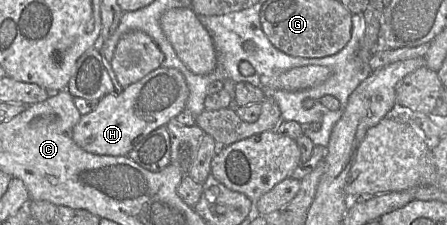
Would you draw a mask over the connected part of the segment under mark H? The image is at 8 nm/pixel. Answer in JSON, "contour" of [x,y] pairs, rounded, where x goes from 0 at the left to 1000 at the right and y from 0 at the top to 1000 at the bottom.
{"contour":[[[356,298],[266,418],[226,436],[213,484],[181,516],[163,569],[163,627],[186,667],[217,689],[282,693],[324,604],[387,533],[412,493],[423,396],[405,320]]]}

